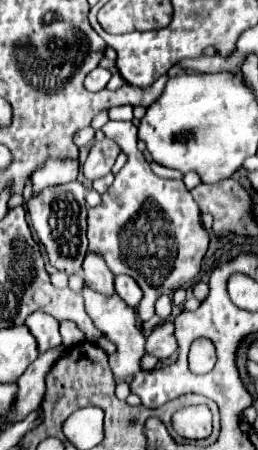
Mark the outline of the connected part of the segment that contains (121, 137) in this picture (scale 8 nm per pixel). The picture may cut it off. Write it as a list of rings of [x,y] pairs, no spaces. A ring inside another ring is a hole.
[[[108,121],[102,131],[120,145],[121,152],[128,155],[128,163],[116,175],[112,187],[102,195],[102,203],[88,211],[88,251],[100,255],[114,275],[130,275],[140,285],[144,299],[140,301],[136,313],[140,321],[148,321],[154,315],[154,301],[162,293],[172,293],[176,287],[184,287],[196,279],[208,251],[208,231],[202,227],[198,205],[184,183],[162,179],[152,173],[150,165],[136,147],[136,127],[130,121]]]

